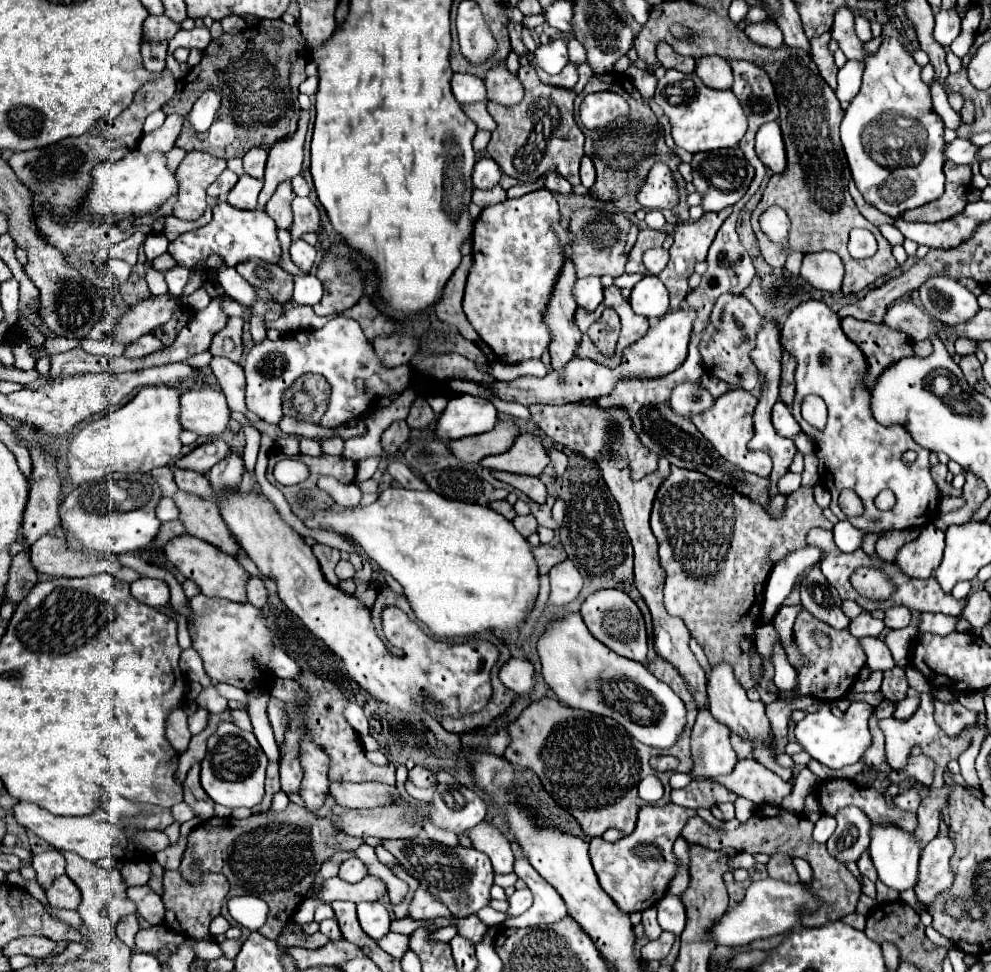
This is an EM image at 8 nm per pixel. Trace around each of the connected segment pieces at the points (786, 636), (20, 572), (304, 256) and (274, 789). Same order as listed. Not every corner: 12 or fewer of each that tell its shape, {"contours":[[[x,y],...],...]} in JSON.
{"contours":[[[780,607],[774,617],[780,641],[788,659],[796,665],[798,657],[792,625],[800,607]],[[28,553],[14,555],[8,601],[18,605],[36,583]],[[306,241],[290,247],[294,265],[310,273],[316,249]],[[270,761],[265,795],[252,813],[270,809],[272,795],[280,791],[279,763]]]}

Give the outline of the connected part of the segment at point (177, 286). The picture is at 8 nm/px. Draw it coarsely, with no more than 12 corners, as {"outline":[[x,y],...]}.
{"outline":[[176,265],[168,269],[168,293],[182,297],[190,271]]}

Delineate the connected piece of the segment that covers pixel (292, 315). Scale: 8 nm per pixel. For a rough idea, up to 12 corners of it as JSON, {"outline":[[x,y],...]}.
{"outline":[[292,307],[280,319],[265,323],[267,329],[289,334],[320,329],[327,317],[312,307]]}

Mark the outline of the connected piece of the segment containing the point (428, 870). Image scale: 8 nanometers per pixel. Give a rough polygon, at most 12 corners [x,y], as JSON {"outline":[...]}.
{"outline":[[428,837],[382,839],[454,917],[490,903],[488,855]]}

